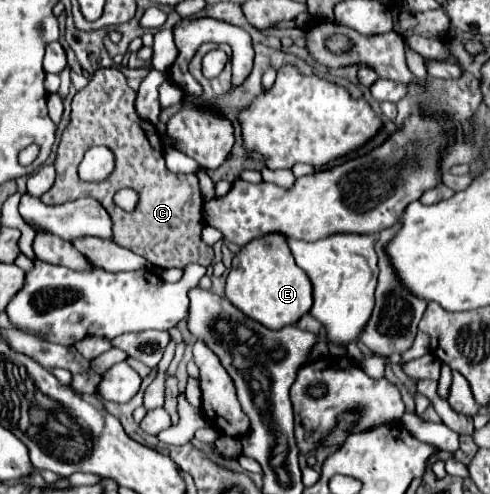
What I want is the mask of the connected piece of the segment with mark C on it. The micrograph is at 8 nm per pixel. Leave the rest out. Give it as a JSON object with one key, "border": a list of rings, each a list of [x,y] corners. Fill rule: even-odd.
{"border":[[[99,67],[95,71],[89,85],[85,89],[77,91],[77,95],[71,101],[71,123],[67,125],[67,129],[61,135],[61,143],[59,143],[57,159],[55,159],[57,177],[55,177],[53,187],[41,197],[41,201],[47,205],[59,205],[59,203],[67,203],[67,201],[89,195],[89,197],[97,199],[107,209],[107,213],[111,215],[113,241],[117,245],[131,249],[133,253],[145,257],[147,261],[151,261],[155,267],[161,267],[161,269],[169,269],[169,267],[181,267],[183,269],[189,263],[199,263],[203,267],[209,267],[213,263],[213,247],[205,245],[205,241],[201,239],[201,229],[205,223],[203,223],[203,195],[199,191],[197,177],[191,173],[189,175],[177,175],[165,167],[163,141],[161,141],[155,125],[147,123],[145,119],[141,119],[137,115],[133,103],[135,103],[135,91],[127,85],[127,79],[119,69]],[[91,145],[107,145],[115,153],[117,167],[107,181],[85,183],[77,177],[77,165],[83,159],[83,153]],[[123,187],[129,187],[129,189],[137,191],[137,195],[139,195],[139,201],[137,201],[133,211],[125,211],[113,201],[113,195]]]}

